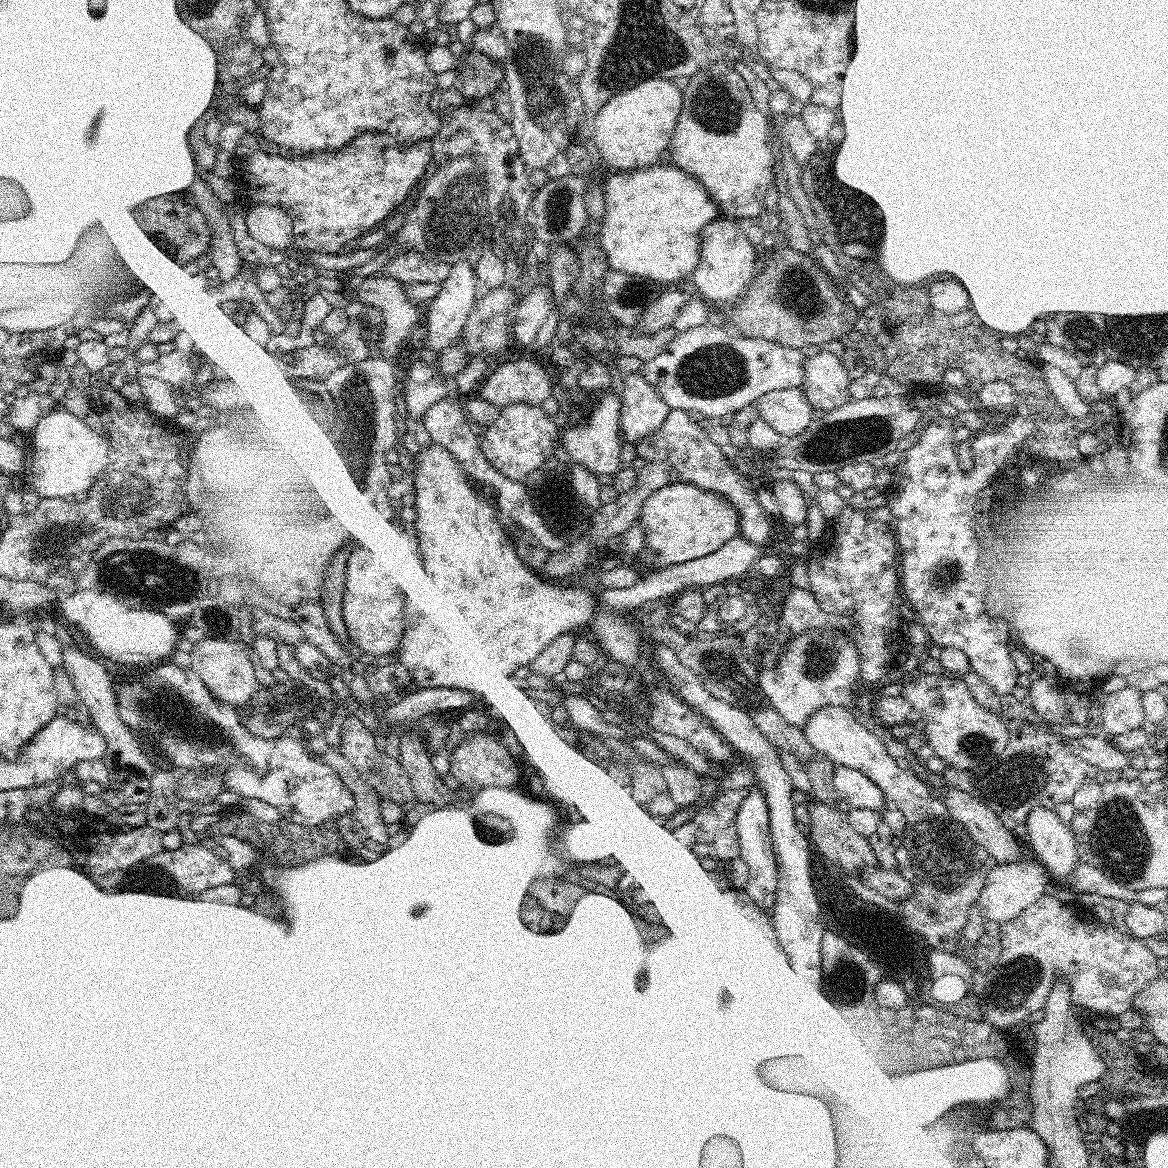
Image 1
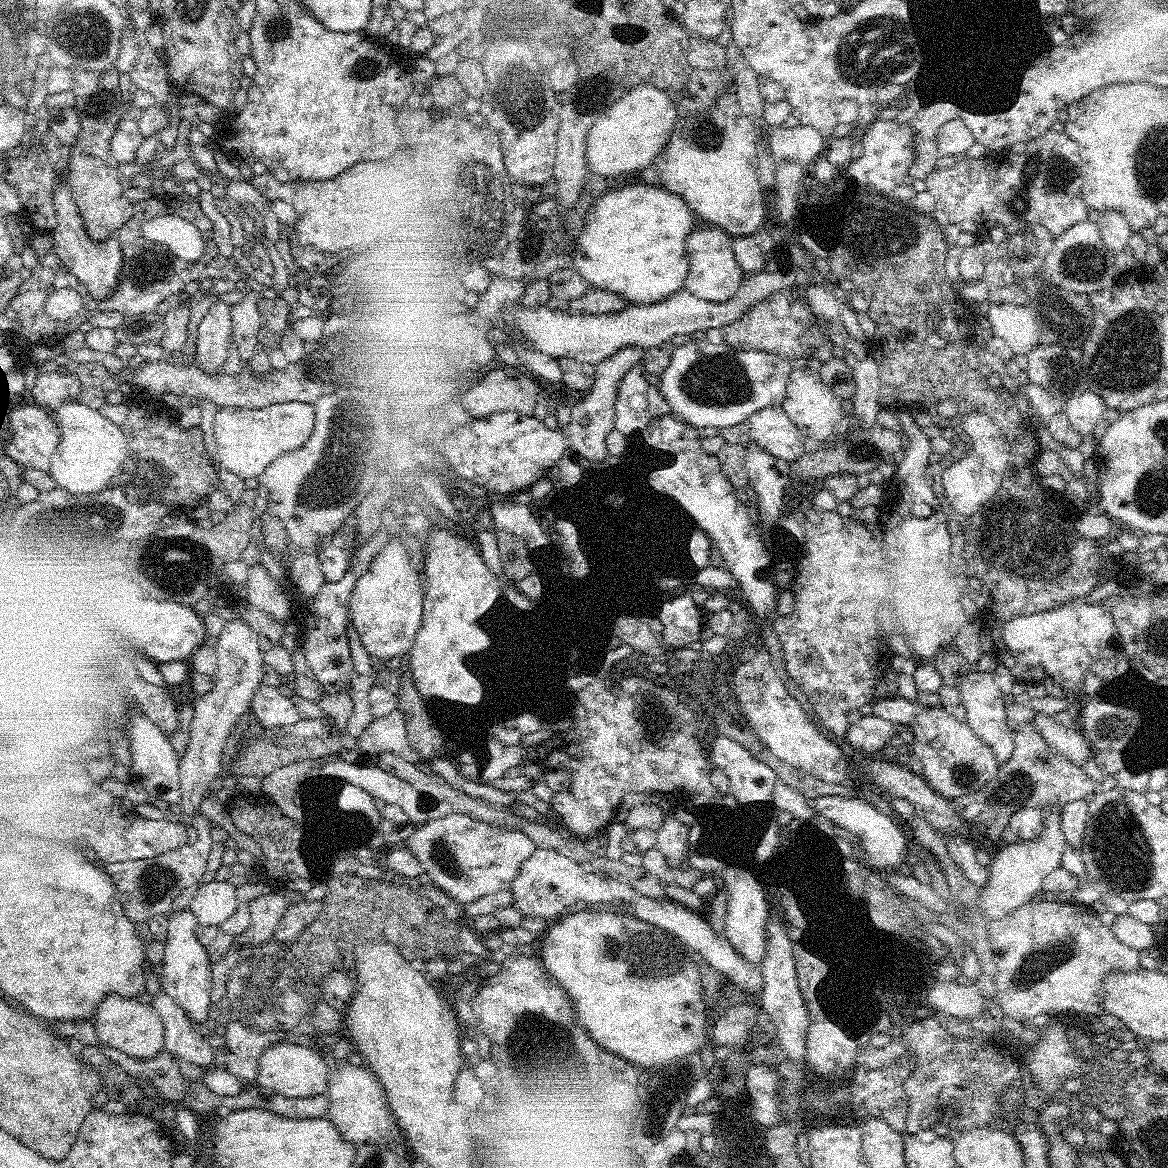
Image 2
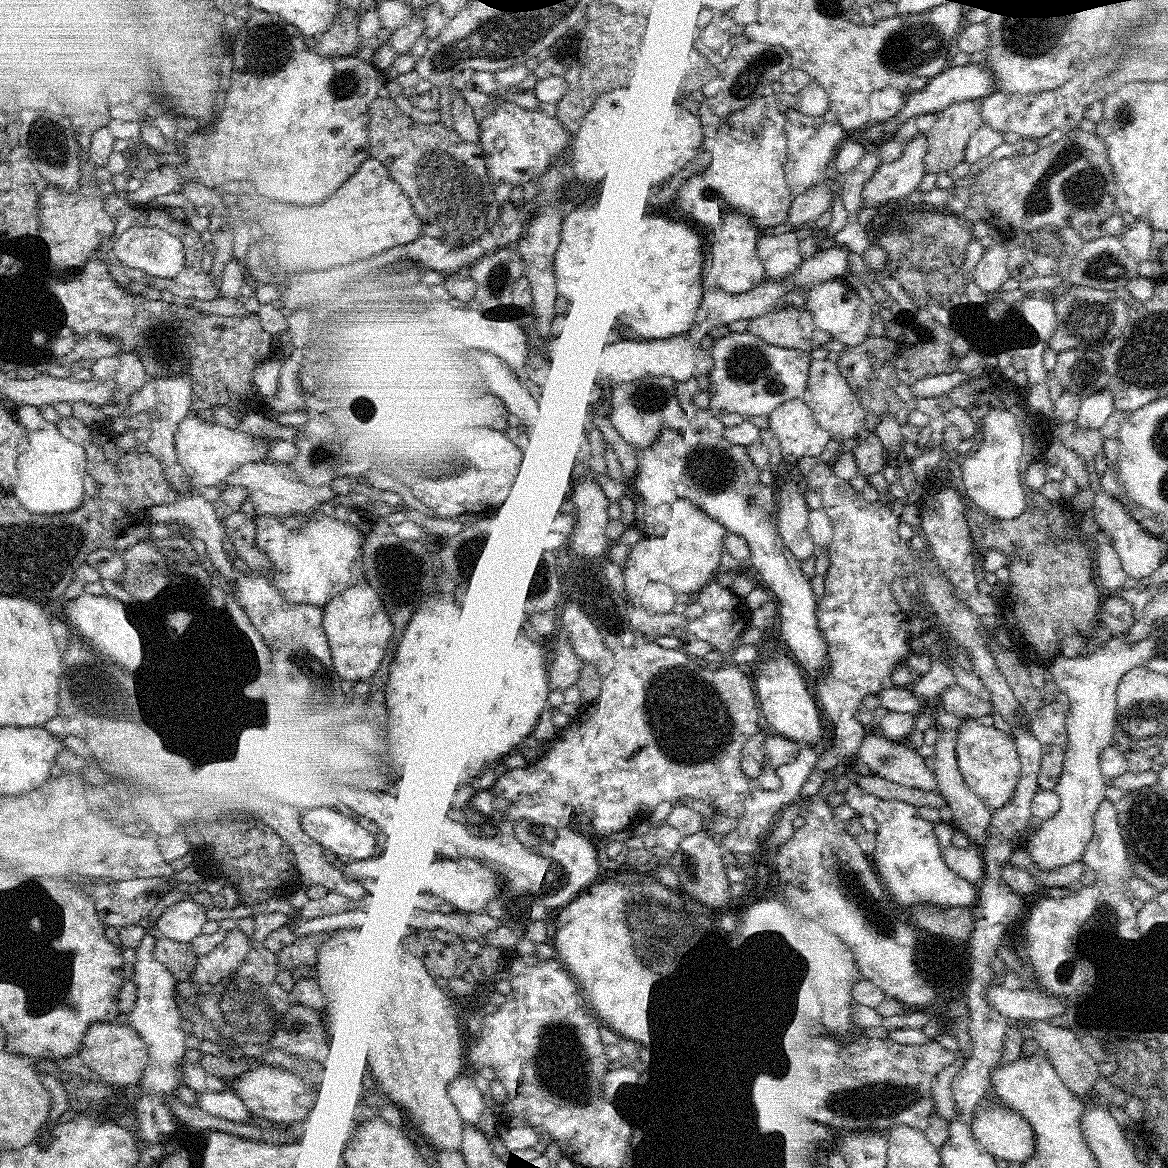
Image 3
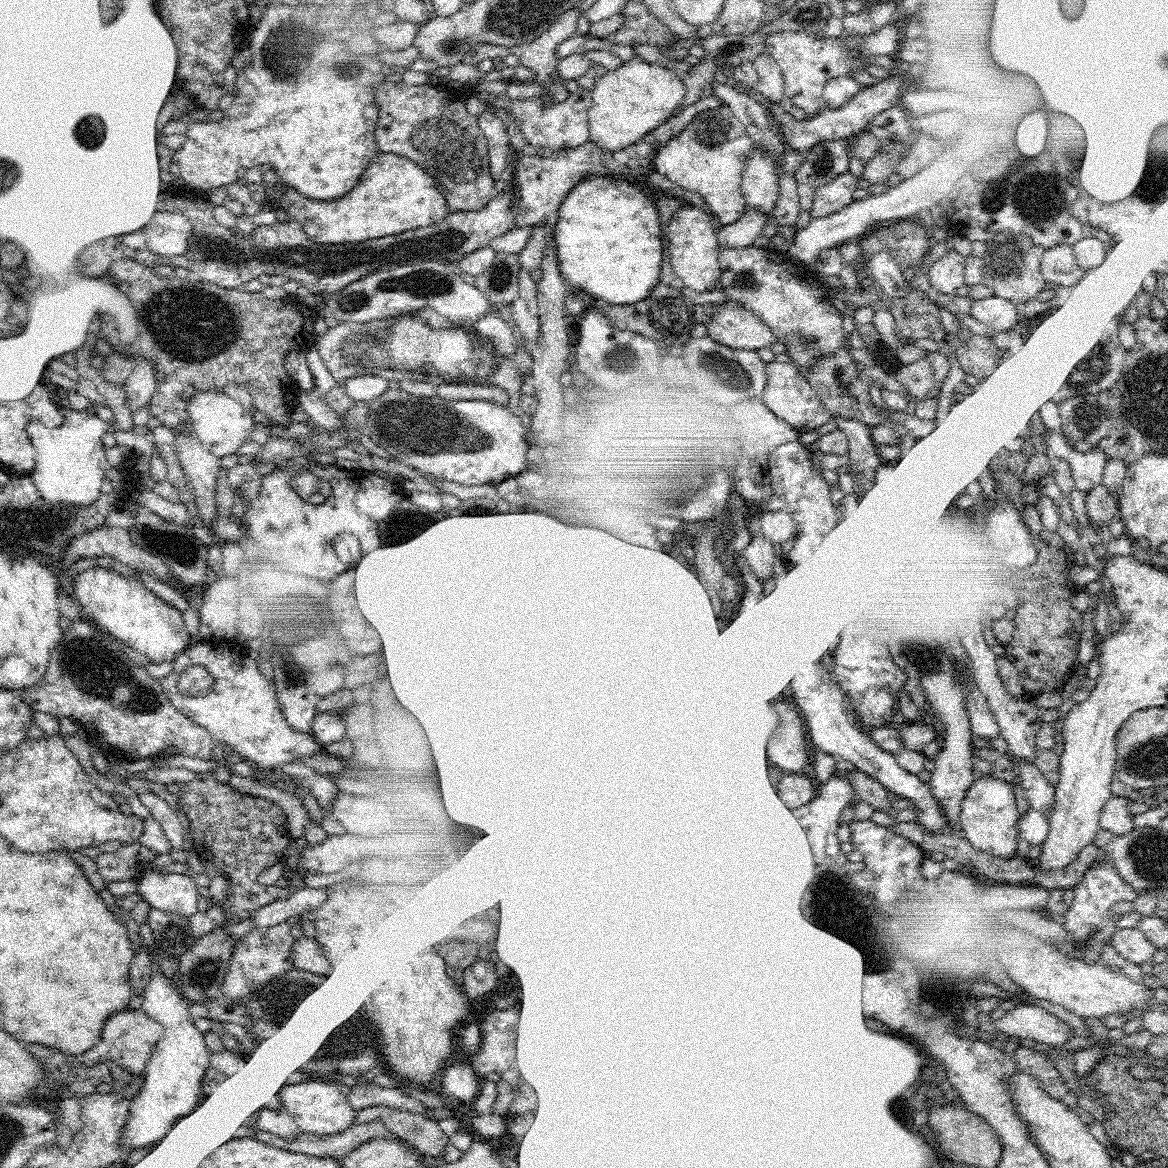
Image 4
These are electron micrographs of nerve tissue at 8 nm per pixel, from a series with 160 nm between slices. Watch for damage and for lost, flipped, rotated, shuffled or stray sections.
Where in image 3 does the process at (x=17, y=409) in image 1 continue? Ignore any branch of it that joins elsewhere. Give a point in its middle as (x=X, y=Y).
(x=42, y=390)

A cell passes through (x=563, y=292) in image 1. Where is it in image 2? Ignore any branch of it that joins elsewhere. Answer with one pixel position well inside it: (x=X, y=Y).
(x=568, y=284)

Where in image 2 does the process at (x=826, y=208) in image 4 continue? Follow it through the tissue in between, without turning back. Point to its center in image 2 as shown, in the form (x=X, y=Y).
(x=888, y=148)

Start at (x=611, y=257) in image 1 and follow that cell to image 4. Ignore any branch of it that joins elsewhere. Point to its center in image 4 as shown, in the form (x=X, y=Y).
(x=608, y=239)

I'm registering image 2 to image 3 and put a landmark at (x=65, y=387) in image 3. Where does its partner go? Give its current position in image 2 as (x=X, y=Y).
(x=103, y=380)

